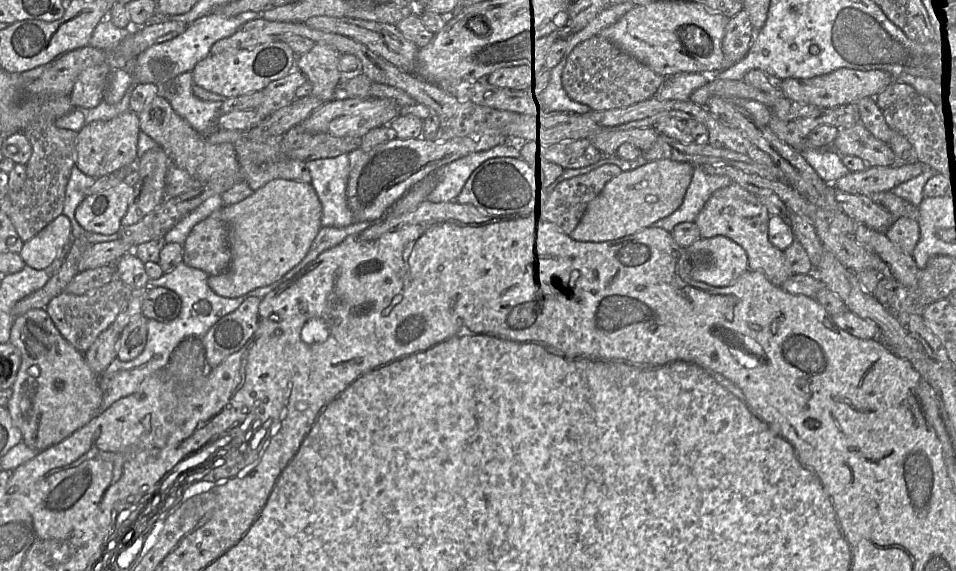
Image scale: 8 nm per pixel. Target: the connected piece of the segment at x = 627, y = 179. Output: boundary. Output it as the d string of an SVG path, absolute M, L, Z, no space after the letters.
M658 159L632 170L621 171L590 202L578 226L571 233L572 238L592 242L611 241L652 226L680 207L693 167L690 163Z

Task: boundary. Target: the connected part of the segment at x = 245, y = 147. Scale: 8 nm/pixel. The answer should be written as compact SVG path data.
M246 136L234 143L239 162L240 180L255 191L274 179L287 179L311 184L311 174L304 161L289 159L281 153L280 138L253 142Z

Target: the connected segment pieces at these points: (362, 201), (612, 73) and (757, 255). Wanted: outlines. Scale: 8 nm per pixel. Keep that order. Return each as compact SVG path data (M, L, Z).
M501 133L474 134L448 140L427 140L421 137L400 139L392 136L371 150L352 150L348 153L350 173L347 199L355 222L372 224L381 220L409 190L442 166L503 142L504 135Z
M596 35L571 51L562 73L562 85L573 100L599 111L626 107L657 95L664 78L607 39Z
M731 182L711 195L694 222L702 238L725 236L739 244L746 252L748 270L762 272L770 282L780 287L793 273L783 251L775 247L768 238L769 216L758 196Z

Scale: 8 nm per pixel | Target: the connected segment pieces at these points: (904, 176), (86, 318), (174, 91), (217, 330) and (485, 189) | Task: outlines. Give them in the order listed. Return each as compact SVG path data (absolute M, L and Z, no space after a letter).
M918 162L890 167L867 167L863 171L849 172L829 185L847 194L870 196L888 192L924 170L925 167Z
M114 278L109 283L83 295L62 291L48 302L45 310L63 338L84 354L97 337L114 322L132 290L119 278Z
M184 72L174 77L170 87L164 87L163 95L174 111L198 133L208 136L217 128L221 101L205 101L193 94L192 73Z
M249 297L233 312L220 318L202 337L207 365L210 368L218 366L229 355L239 351L254 335L259 320L259 305L261 298Z
M524 145L520 157L496 157L483 162L472 172L456 201L472 204L491 216L508 216L544 207L563 177L559 176L552 184L543 184L543 174L537 170L535 146L538 145Z

